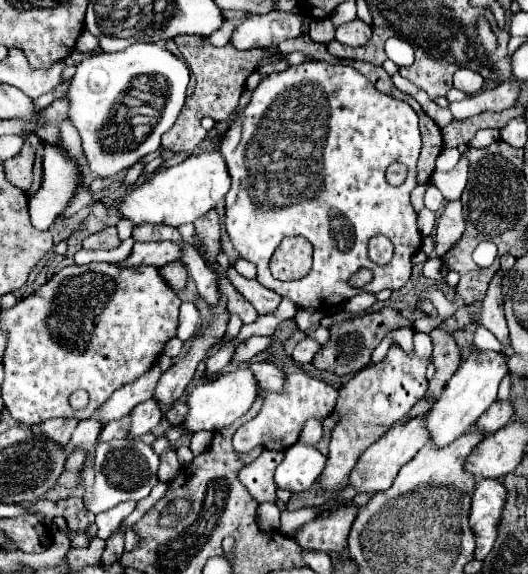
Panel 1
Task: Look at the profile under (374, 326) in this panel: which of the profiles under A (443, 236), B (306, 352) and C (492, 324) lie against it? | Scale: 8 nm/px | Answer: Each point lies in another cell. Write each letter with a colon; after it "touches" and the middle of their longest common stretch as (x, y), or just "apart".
A: apart
B: touches (315, 355)
C: apart

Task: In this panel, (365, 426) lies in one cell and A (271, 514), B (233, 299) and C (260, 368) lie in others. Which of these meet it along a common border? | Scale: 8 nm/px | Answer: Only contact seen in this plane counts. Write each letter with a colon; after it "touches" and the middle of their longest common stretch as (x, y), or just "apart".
A: apart
B: apart
C: apart

